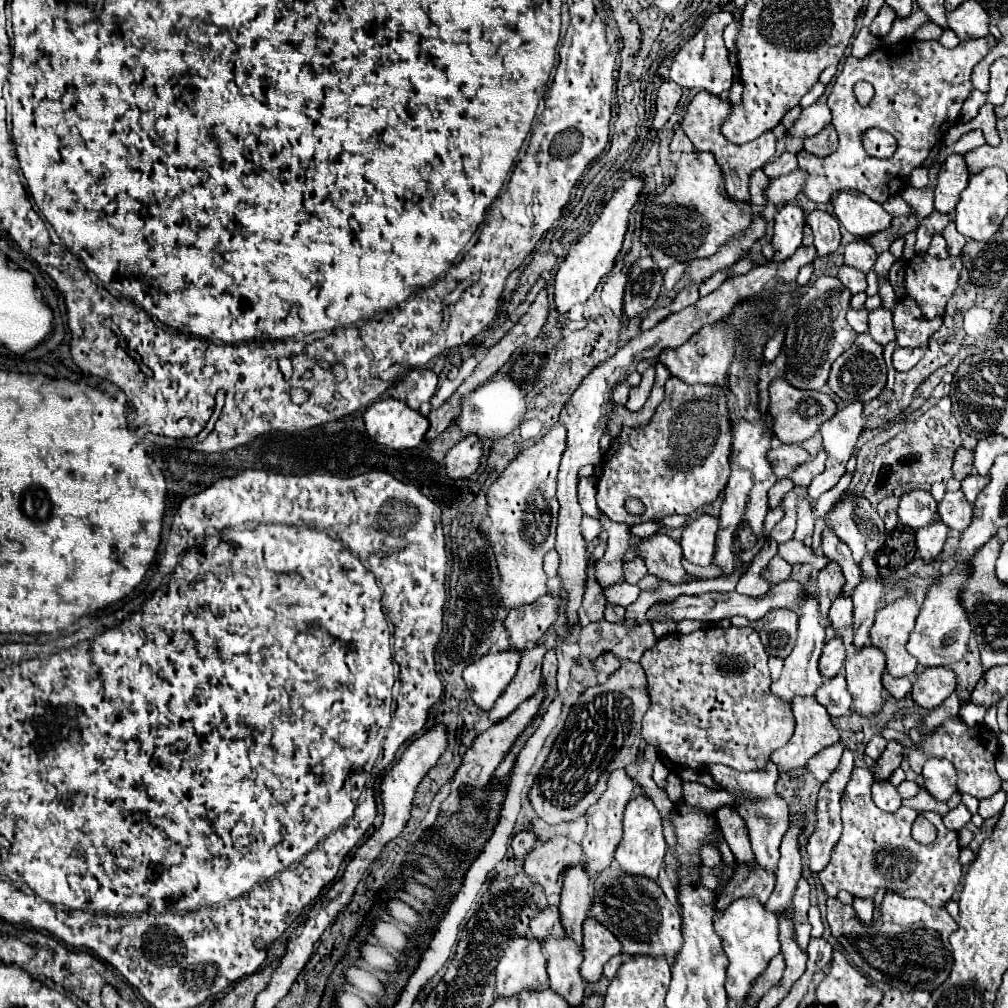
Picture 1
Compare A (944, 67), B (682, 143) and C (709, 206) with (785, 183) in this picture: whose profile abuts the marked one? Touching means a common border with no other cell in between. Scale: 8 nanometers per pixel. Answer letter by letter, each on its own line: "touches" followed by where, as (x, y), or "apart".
A: touches (804, 179)
B: apart
C: apart

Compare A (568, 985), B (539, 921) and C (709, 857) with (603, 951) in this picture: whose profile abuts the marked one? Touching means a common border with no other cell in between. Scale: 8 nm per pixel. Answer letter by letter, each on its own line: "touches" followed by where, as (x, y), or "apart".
A: touches (581, 964)
B: apart
C: apart

